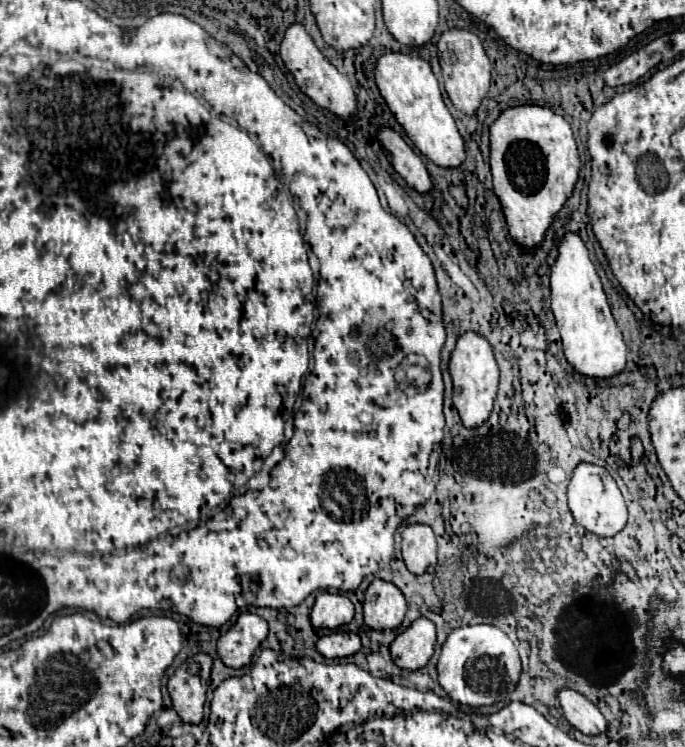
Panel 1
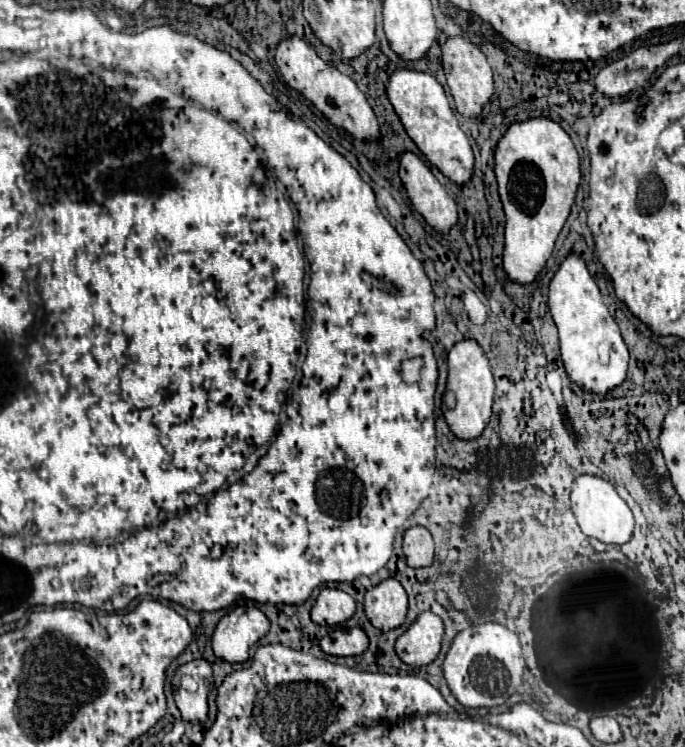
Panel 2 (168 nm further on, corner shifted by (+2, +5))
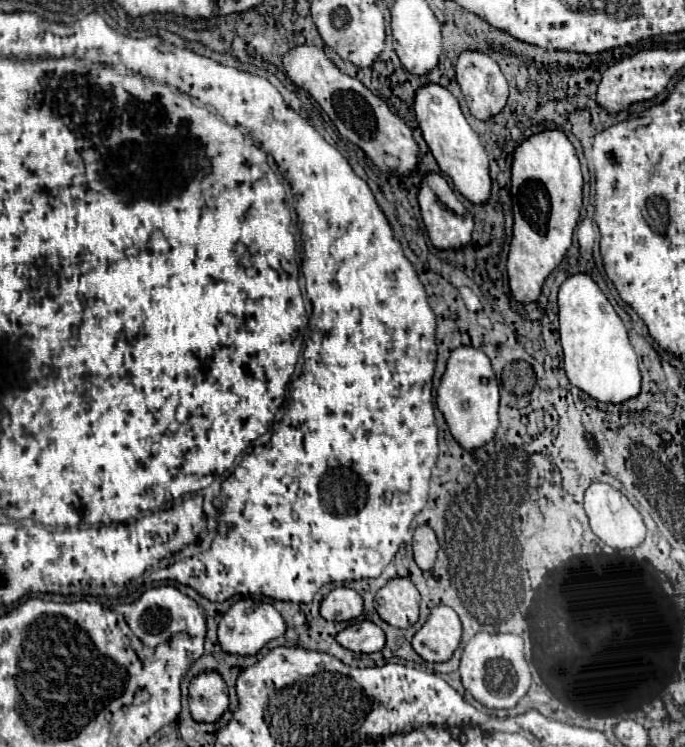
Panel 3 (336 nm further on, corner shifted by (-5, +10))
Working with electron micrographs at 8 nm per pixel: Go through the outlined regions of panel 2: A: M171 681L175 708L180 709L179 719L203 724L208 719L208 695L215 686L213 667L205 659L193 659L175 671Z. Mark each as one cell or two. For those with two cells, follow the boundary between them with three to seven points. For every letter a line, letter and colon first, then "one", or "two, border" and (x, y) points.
A: one

